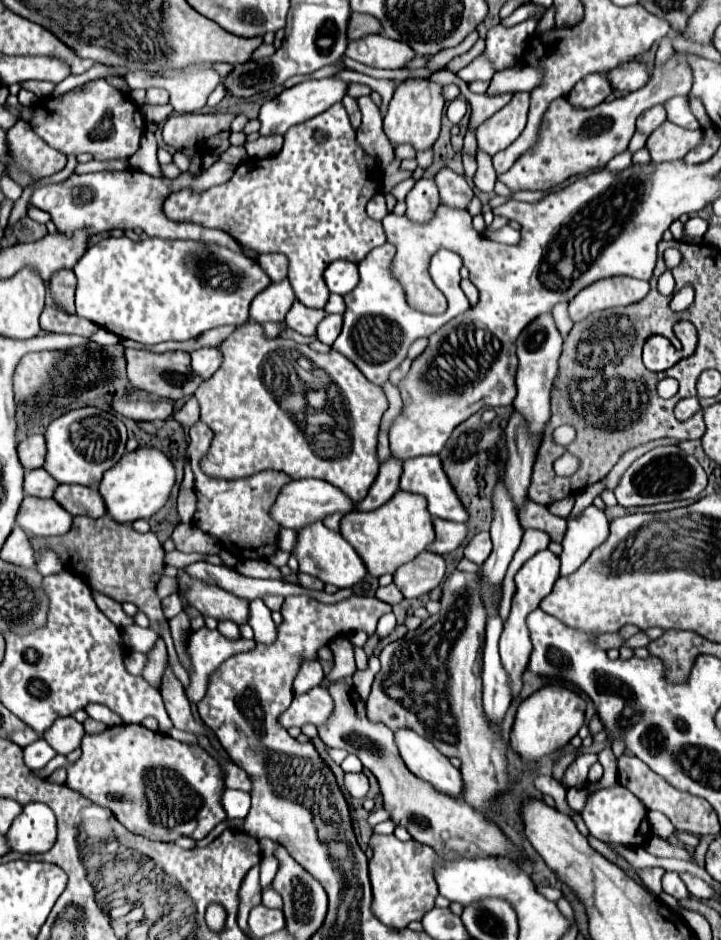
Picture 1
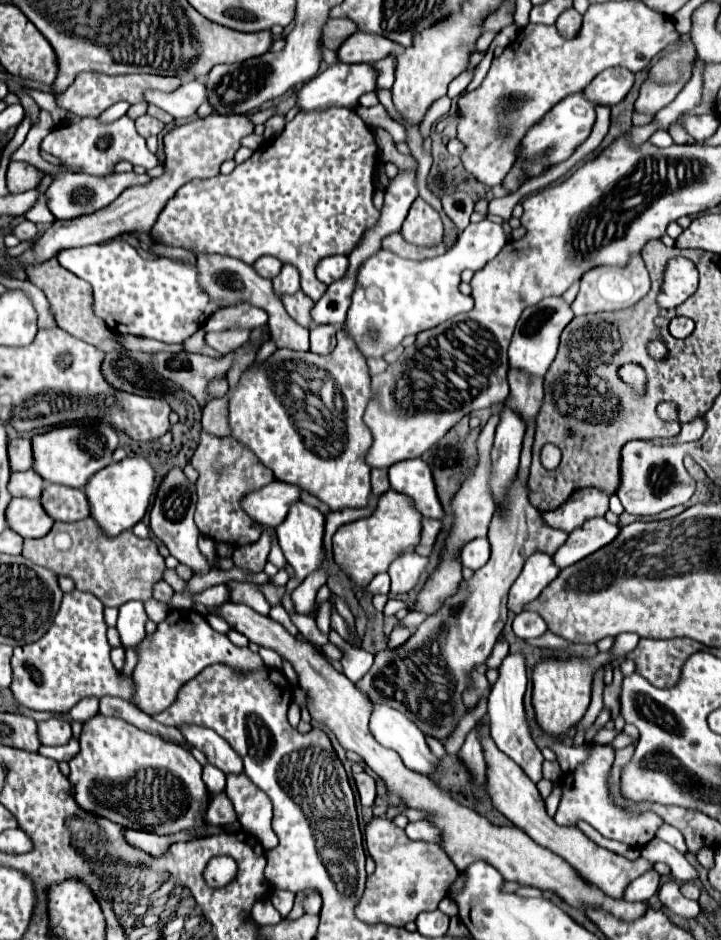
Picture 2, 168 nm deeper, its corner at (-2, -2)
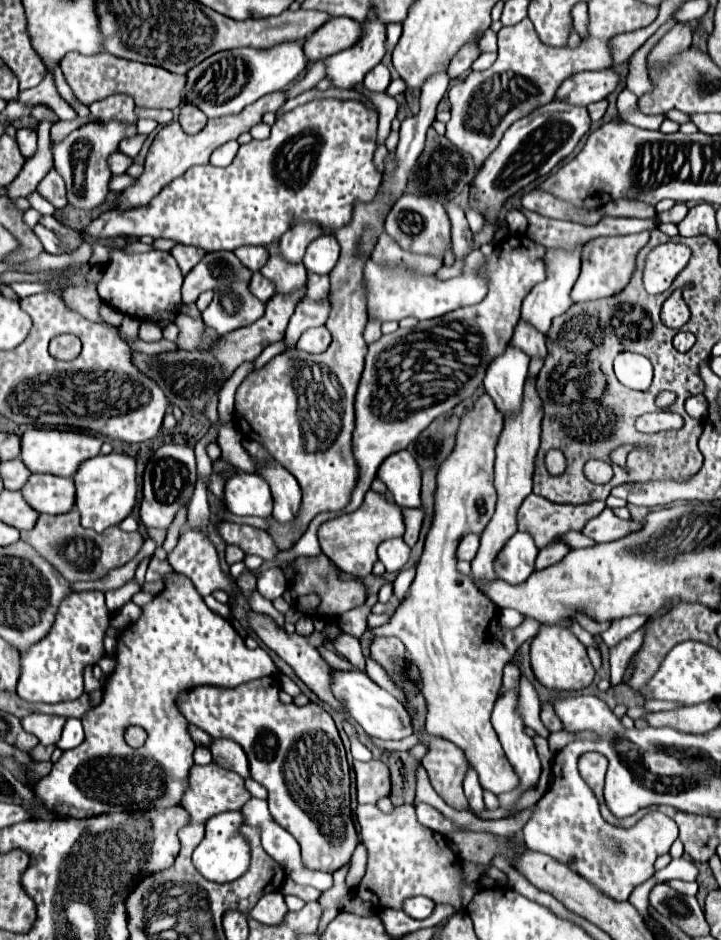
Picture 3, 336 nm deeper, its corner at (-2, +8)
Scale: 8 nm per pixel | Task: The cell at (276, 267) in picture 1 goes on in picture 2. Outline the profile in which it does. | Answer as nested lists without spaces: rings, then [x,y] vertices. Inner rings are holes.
[[[261,256],[257,262],[253,262],[253,268],[257,270],[257,274],[261,274],[263,278],[275,278],[275,274],[279,274],[281,270],[281,262],[273,256]]]

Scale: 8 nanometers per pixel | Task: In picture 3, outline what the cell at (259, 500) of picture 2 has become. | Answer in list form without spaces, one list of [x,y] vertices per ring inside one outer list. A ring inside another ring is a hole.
[[[239,472],[225,482],[225,506],[237,516],[271,516],[271,488],[263,476]]]

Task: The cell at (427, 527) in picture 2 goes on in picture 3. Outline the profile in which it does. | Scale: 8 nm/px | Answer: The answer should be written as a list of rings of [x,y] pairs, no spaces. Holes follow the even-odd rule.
[[[403,508],[403,516],[405,516],[405,536],[403,540],[413,548],[415,542],[419,540],[419,532],[425,520],[425,512],[421,508]]]

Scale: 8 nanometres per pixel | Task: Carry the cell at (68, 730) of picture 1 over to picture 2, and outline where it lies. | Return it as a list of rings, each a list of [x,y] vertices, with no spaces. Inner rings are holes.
[[[49,718],[45,722],[37,722],[37,734],[41,744],[45,746],[61,746],[71,738],[71,724],[63,718]]]

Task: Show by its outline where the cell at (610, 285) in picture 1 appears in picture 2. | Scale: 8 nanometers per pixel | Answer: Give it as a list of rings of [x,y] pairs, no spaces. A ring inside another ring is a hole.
[[[633,254],[629,258],[629,266],[595,266],[593,270],[585,272],[581,278],[581,290],[571,304],[575,316],[583,314],[595,314],[595,312],[611,312],[611,310],[623,310],[639,302],[647,292],[649,292],[651,280],[647,274],[647,268],[643,264],[641,254]]]

